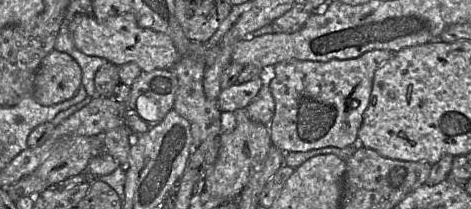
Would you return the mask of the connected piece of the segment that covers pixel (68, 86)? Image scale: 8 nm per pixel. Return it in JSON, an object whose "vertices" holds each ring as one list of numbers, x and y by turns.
{"vertices":[[52,50,41,62,35,76,33,97,43,106,51,106,73,97,82,83,82,71,68,54]]}

